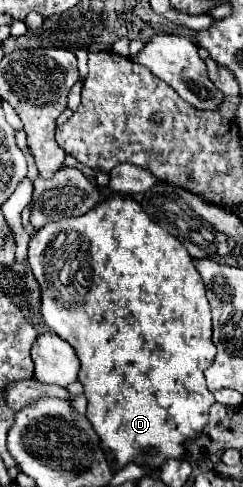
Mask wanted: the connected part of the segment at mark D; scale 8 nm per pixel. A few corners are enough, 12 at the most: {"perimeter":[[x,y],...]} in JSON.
{"perimeter":[[135,198],[39,228],[41,314],[119,470],[215,402],[193,258]]}

